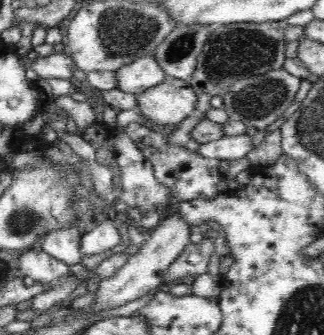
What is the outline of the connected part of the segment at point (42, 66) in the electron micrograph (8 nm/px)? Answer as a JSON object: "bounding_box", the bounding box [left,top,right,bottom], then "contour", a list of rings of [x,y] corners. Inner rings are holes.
{"bounding_box":[21,52,80,81],"contour":[[[53,52],[46,57],[38,56],[35,60],[21,57],[21,62],[24,63],[26,70],[31,69],[38,74],[39,78],[45,78],[47,81],[50,78],[69,80],[74,77],[73,69],[80,71],[71,56],[66,56],[62,52]]]}

